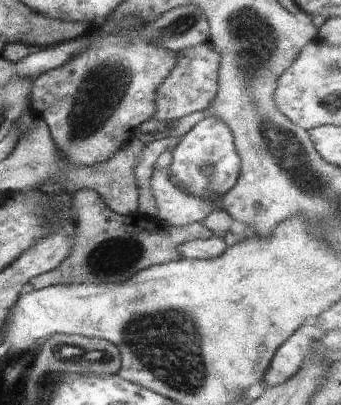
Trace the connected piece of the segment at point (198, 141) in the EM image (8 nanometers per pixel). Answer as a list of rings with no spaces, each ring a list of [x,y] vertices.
[[[213,114],[190,128],[172,152],[170,176],[177,183],[185,184],[189,195],[201,200],[222,197],[229,192],[235,186],[240,170],[241,158],[235,148],[231,129]]]

